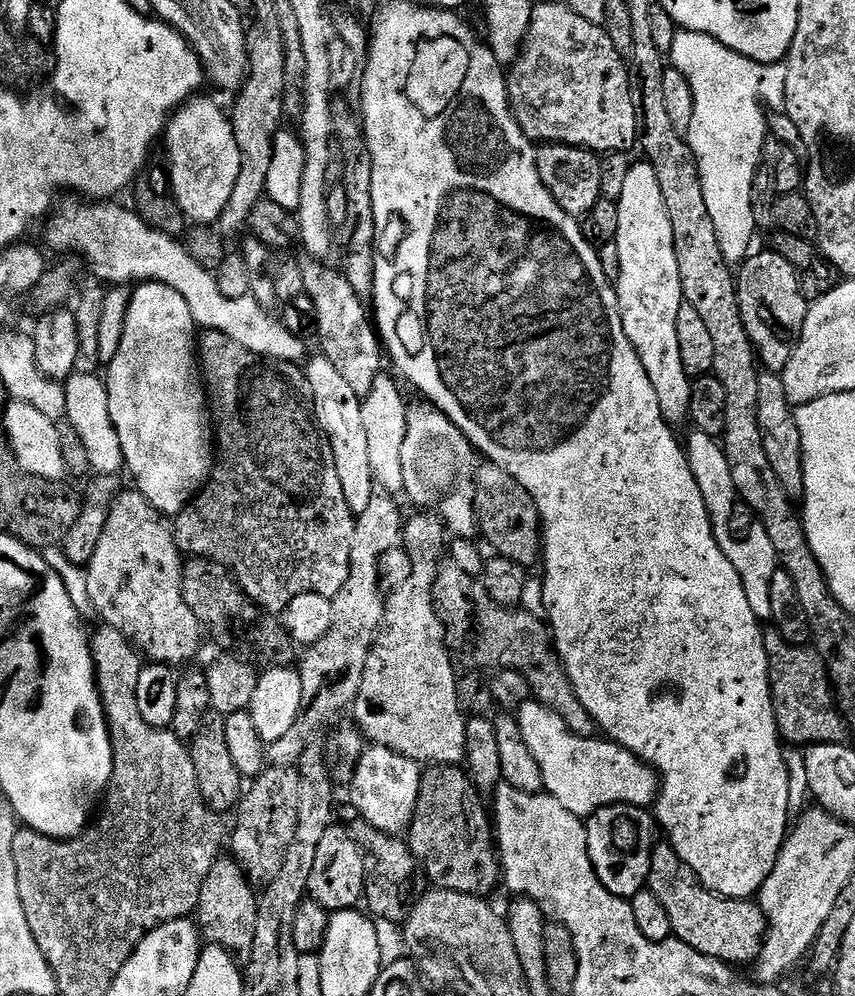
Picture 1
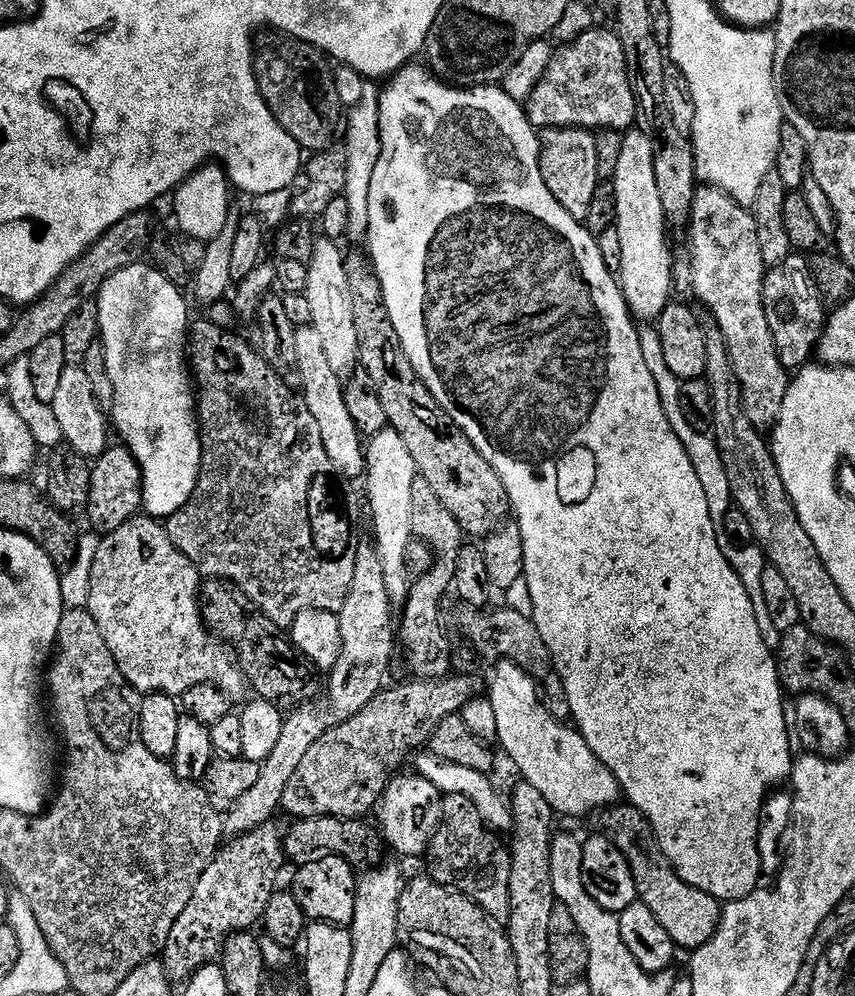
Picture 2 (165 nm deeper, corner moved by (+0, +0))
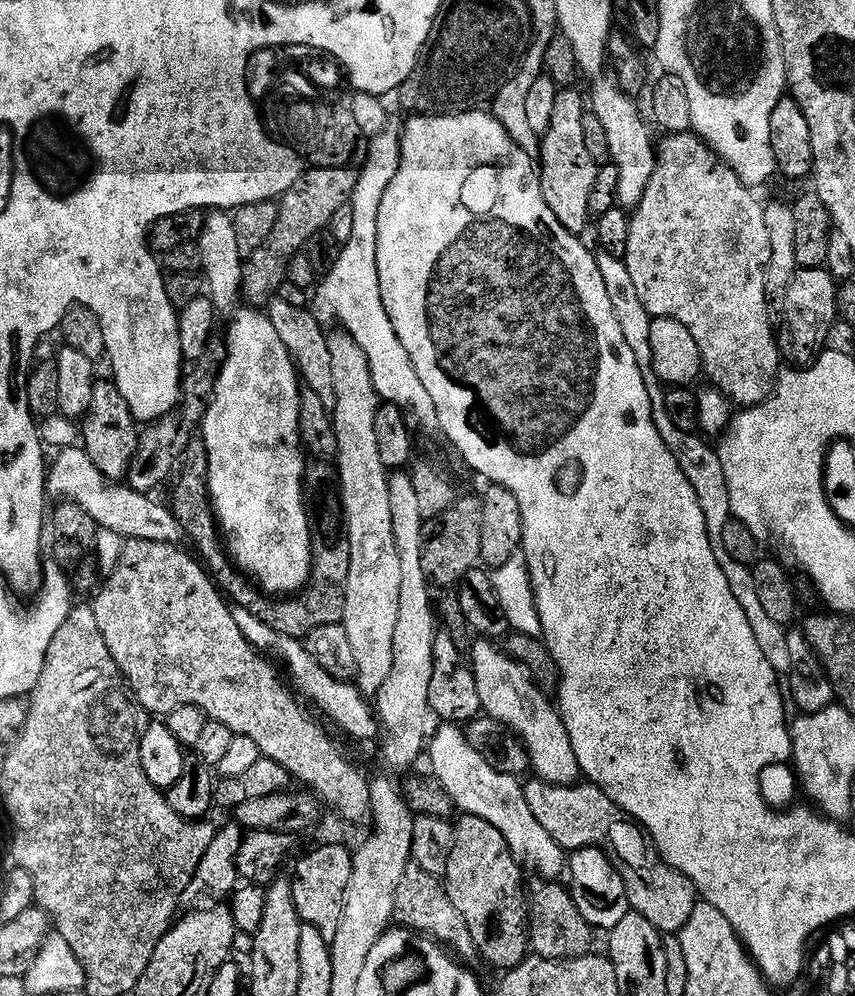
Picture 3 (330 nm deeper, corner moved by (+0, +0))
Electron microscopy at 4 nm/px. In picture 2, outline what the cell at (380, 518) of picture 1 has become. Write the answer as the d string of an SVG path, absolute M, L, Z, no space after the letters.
M375 550L357 552L354 582L350 582L350 594L338 614L342 650L338 654L338 662L326 676L328 712L319 712L314 705L301 703L284 716L282 734L278 734L278 746L270 750L270 758L260 765L258 782L254 782L253 788L246 790L246 794L242 794L242 798L238 798L238 802L224 816L225 837L244 836L269 823L273 819L272 815L281 811L282 794L286 794L286 786L294 770L298 770L302 758L306 758L310 746L314 746L314 742L318 742L318 738L322 738L328 729L354 718L385 687L384 679L392 664L392 651L398 648L392 612L394 606L390 602L390 594L386 592L386 574L382 572L379 555Z

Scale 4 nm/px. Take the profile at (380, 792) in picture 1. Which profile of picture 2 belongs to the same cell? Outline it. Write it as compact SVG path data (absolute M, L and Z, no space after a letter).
M419 774L411 775L400 776L397 780L396 777L389 779L388 788L378 805L378 832L383 843L387 847L389 844L398 855L423 857L427 853L428 843L432 841L436 828L440 825L439 811L434 809L442 793L426 777Z

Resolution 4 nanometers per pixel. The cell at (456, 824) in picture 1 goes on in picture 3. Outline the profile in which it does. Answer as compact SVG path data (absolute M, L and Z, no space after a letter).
M461 815L460 821L455 821L454 827L456 833L454 834L454 850L450 850L450 866L446 866L446 874L442 877L444 889L448 892L450 902L454 902L454 906L458 909L458 914L462 914L462 918L466 918L466 926L470 926L470 934L474 938L474 946L476 947L477 957L482 961L485 960L492 968L500 968L499 970L507 970L509 968L516 968L523 960L527 960L530 955L530 941L528 938L528 909L529 905L526 903L526 892L524 896L524 876L520 873L522 871L521 861L512 855L510 846L507 845L506 839L482 818Z

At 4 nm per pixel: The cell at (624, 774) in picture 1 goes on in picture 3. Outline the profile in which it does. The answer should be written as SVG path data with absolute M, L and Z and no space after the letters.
M478 643L482 644L473 646L472 656L470 652L470 667L482 698L483 711L520 737L532 759L531 771L539 779L548 784L577 783L582 773L557 705L548 701L551 699L536 687L528 673L511 656L499 647L491 648L491 643Z

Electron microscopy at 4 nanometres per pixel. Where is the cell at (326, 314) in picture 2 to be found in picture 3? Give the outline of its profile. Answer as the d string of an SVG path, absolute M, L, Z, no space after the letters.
M343 330L333 331L328 338L328 349L330 366L334 366L330 392L334 405L332 421L338 434L335 458L338 495L350 534L350 574L342 623L346 634L350 634L350 647L354 650L354 683L365 697L374 698L382 690L382 682L386 682L394 664L394 630L398 626L398 598L402 594L402 562L398 558L394 522L390 518L390 472L382 466L378 434L374 430L382 401L374 390L370 362L352 336Z

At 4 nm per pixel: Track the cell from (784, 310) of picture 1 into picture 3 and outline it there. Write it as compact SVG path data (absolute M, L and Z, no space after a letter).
M802 268L793 279L788 296L784 300L782 313L784 325L778 328L780 355L789 365L797 369L808 367L825 347L828 335L832 332L832 323L837 323L836 293L838 282L823 268Z

